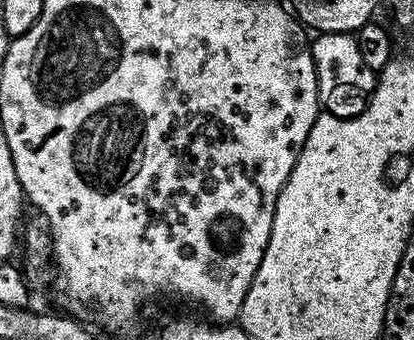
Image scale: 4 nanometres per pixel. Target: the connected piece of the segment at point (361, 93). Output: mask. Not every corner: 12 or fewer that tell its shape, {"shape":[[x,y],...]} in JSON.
{"shape":[[318,33],[311,49],[324,113],[365,111],[377,74],[353,34]]}

